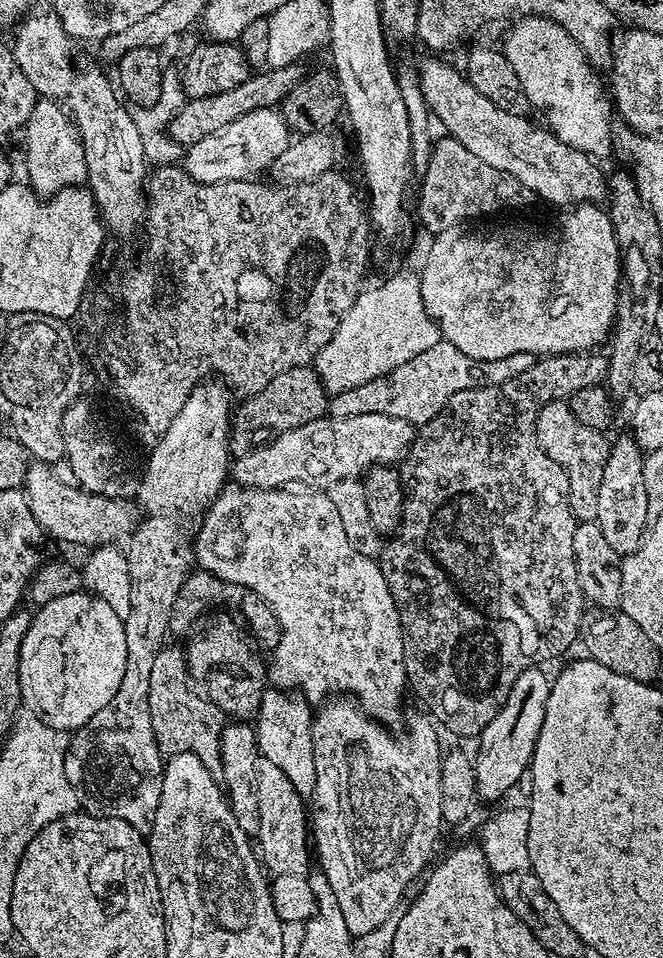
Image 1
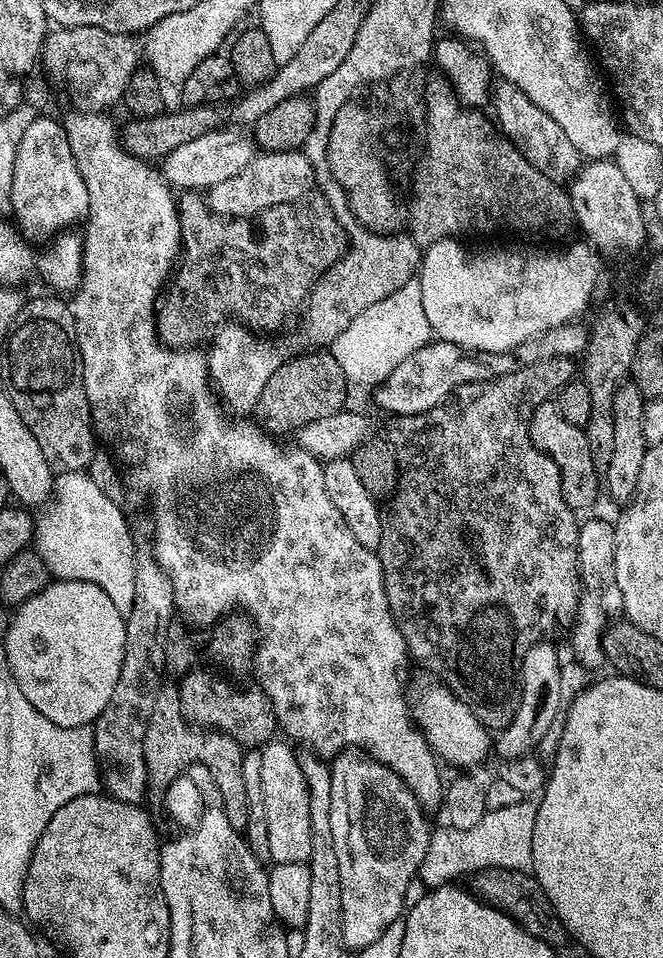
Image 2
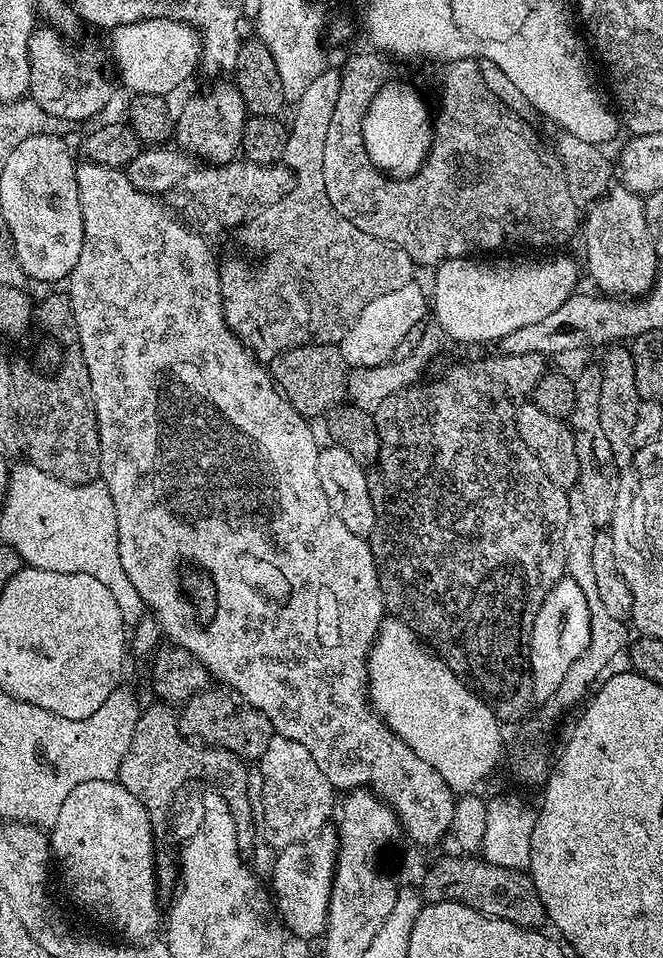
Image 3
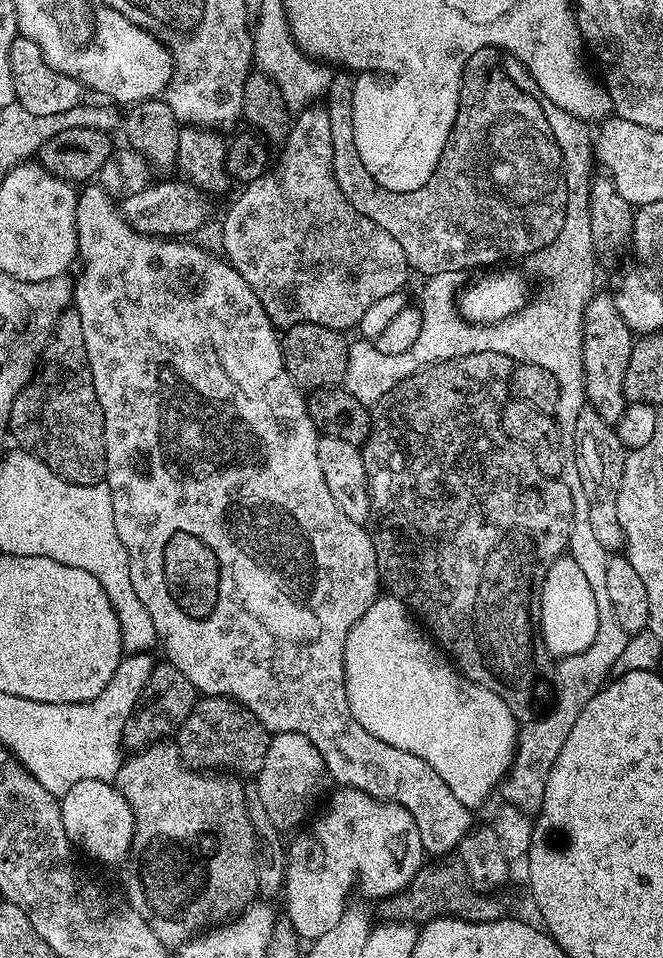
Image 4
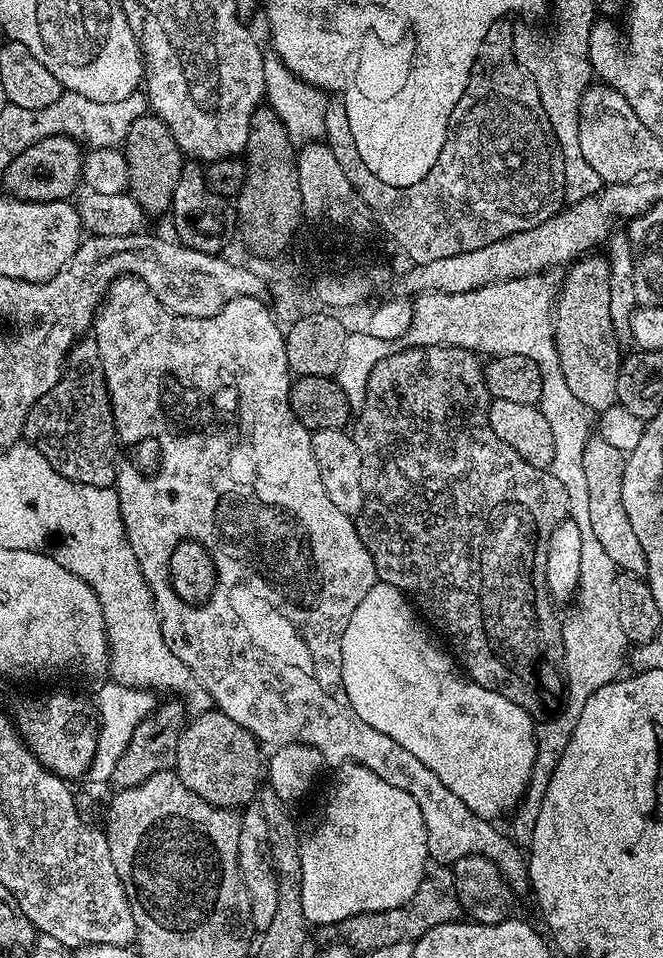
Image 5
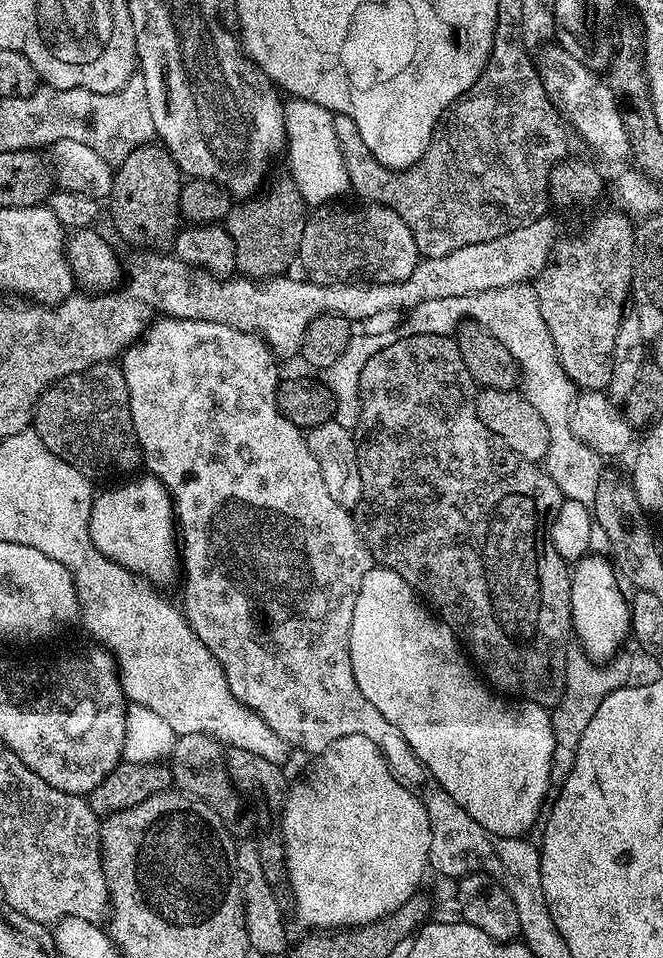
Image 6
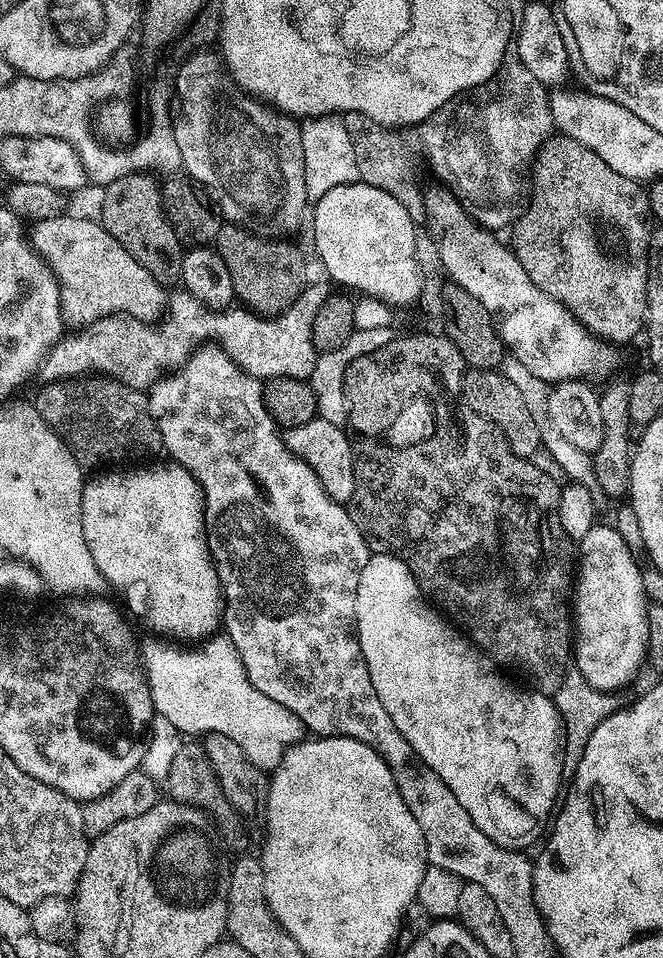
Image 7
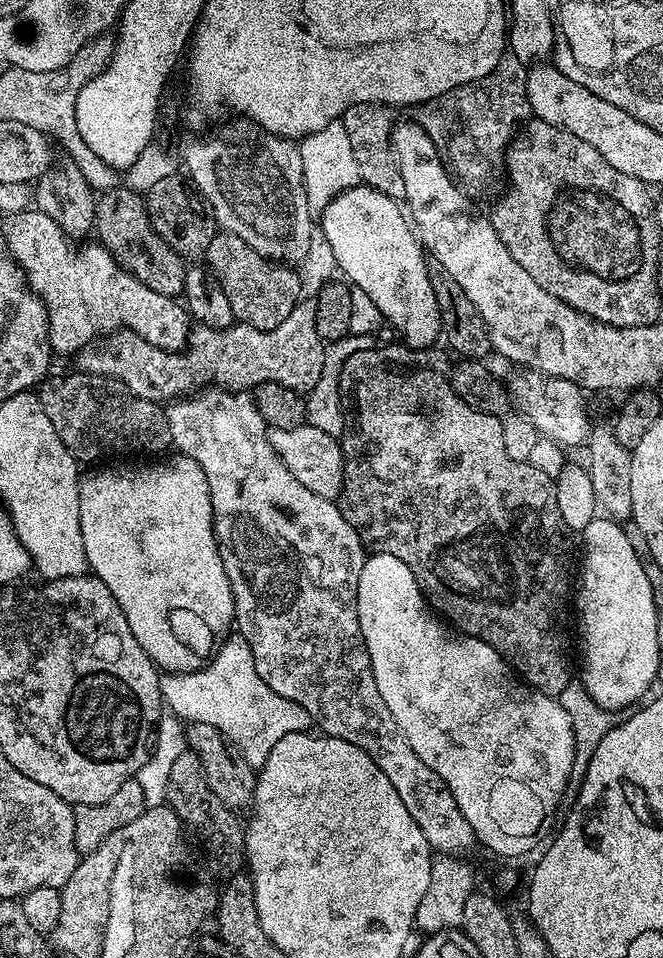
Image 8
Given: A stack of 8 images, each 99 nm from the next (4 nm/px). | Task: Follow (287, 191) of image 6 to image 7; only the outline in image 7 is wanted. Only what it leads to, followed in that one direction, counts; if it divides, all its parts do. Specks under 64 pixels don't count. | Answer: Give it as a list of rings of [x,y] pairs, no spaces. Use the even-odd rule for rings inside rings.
[[[222,226],[218,230],[214,247],[222,254],[222,262],[226,262],[230,270],[230,279],[234,281],[236,300],[241,305],[251,308],[253,312],[259,312],[261,316],[273,317],[285,312],[306,287],[304,280],[304,256],[300,253],[300,248],[296,244],[291,244],[288,238],[269,238],[257,233],[250,232],[246,228],[239,226]]]

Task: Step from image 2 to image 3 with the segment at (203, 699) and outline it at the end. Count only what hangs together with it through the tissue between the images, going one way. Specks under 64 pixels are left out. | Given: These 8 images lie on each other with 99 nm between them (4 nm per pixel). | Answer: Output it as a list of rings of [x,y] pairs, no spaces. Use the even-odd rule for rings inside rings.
[[[208,686],[197,692],[179,709],[178,719],[185,736],[205,746],[230,750],[245,762],[259,761],[274,735],[266,714],[227,686]]]

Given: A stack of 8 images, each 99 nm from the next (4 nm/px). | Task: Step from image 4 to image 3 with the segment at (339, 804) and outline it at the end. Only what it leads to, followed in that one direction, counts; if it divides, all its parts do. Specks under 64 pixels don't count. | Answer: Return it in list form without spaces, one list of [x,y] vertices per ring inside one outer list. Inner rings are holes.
[[[324,830],[301,844],[279,849],[276,865],[272,867],[270,888],[274,893],[274,907],[285,929],[304,940],[311,936],[319,937],[328,926],[328,907],[332,897],[332,880],[336,877],[338,851],[337,833],[330,831]]]

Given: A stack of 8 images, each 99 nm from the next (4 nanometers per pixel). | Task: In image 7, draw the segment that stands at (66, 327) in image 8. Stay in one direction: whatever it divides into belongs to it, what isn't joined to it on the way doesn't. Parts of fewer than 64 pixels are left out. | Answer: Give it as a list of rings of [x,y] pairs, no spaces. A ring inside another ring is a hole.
[[[65,214],[58,218],[46,218],[37,220],[30,232],[30,239],[33,247],[40,256],[47,261],[52,273],[56,275],[56,280],[60,284],[60,305],[64,311],[64,319],[69,325],[83,326],[93,324],[95,320],[100,320],[103,316],[133,316],[139,320],[149,322],[155,321],[157,317],[165,311],[166,292],[162,289],[161,281],[156,279],[146,266],[134,262],[130,254],[126,254],[126,246],[114,238],[100,223],[99,219],[87,220],[84,216],[72,216]]]

